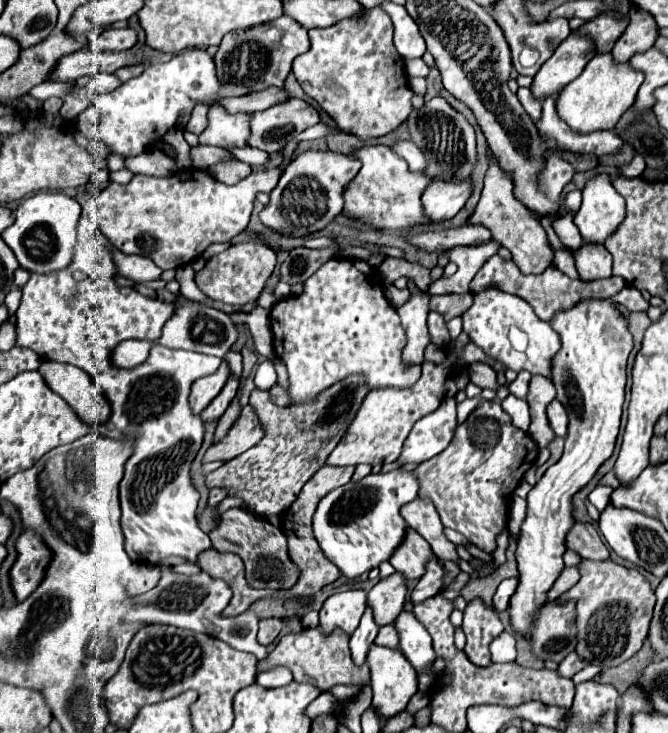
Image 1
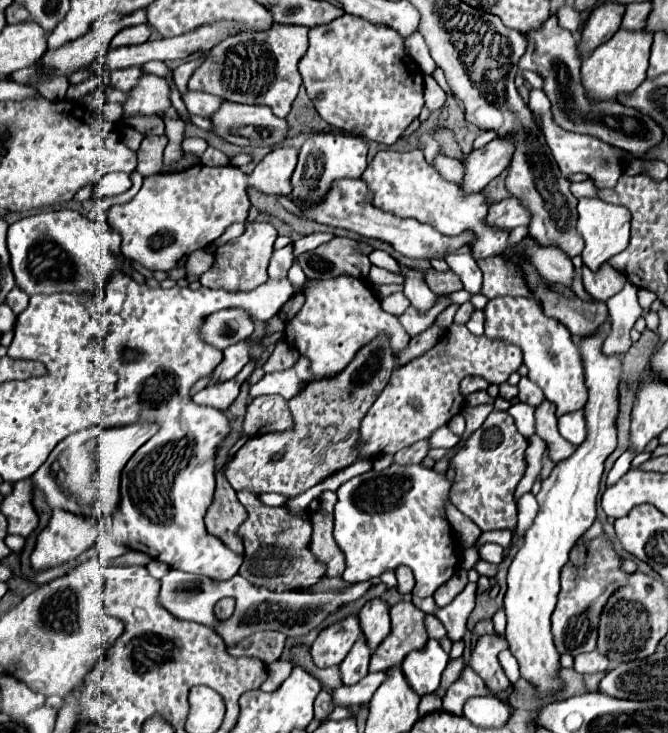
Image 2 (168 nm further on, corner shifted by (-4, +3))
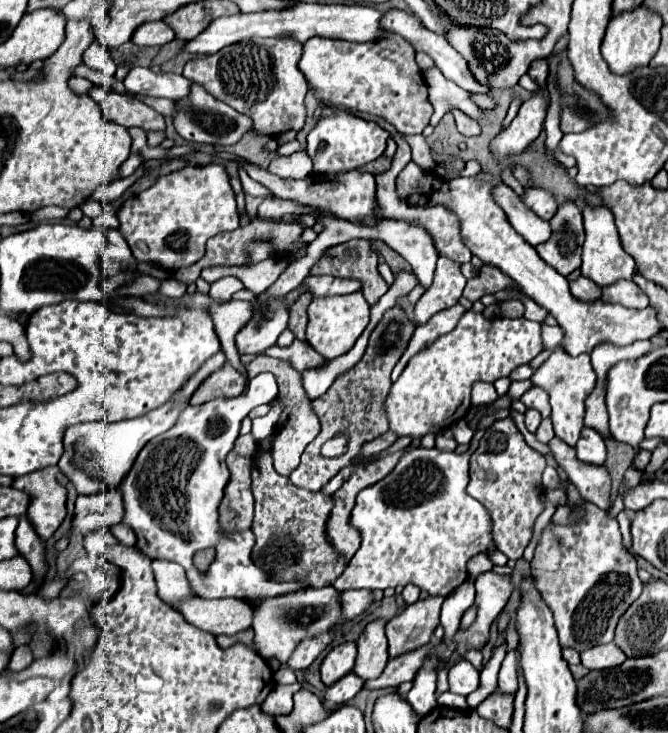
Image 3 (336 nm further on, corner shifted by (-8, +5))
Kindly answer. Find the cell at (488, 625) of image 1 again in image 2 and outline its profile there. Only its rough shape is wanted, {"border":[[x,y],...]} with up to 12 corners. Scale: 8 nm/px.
{"border":[[500,634],[478,638],[470,666],[494,692],[510,686],[498,652],[506,650]]}

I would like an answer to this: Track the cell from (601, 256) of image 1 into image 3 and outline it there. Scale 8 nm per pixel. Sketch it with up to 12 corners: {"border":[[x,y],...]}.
{"border":[[632,280],[602,288],[602,300],[646,308],[646,294]]}

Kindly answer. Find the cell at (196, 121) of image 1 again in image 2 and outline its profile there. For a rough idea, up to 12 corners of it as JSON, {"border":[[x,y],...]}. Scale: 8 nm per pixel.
{"border":[[306,26],[214,46],[188,88],[286,118]]}

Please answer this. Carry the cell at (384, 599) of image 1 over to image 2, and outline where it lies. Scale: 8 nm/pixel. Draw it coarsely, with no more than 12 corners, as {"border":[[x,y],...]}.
{"border":[[382,598],[364,604],[362,634],[372,650],[390,632],[390,612]]}

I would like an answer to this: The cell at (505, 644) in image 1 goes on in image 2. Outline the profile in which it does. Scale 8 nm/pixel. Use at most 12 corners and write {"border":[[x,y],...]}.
{"border":[[502,650],[498,660],[508,680],[516,684],[520,678],[518,660],[510,650]]}

